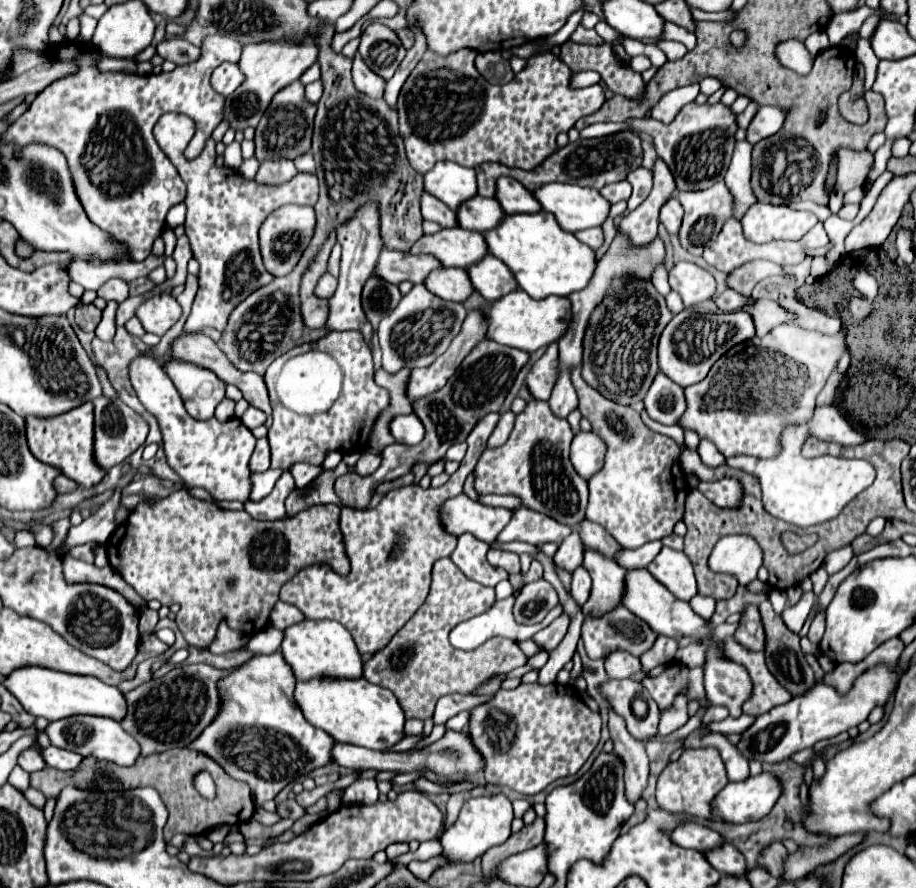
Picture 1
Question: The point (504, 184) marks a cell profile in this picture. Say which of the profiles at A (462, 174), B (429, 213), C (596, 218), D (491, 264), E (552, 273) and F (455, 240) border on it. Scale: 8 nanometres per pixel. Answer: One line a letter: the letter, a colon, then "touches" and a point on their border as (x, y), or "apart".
A: apart
B: apart
C: touches (537, 200)
D: apart
E: touches (524, 213)
F: apart

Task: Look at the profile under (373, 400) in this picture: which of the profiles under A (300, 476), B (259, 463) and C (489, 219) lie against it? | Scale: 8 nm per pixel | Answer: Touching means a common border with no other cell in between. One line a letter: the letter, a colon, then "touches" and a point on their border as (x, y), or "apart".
A: touches (305, 463)
B: touches (270, 451)
C: apart

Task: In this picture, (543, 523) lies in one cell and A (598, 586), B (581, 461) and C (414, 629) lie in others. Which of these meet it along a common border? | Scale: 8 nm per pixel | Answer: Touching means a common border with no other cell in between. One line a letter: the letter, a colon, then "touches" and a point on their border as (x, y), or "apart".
A: apart
B: apart
C: apart

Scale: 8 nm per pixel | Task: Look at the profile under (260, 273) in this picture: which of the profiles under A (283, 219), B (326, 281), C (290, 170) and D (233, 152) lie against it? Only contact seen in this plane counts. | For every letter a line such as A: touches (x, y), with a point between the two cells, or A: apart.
A: touches (261, 226)
B: apart
C: touches (274, 186)
D: touches (230, 168)

